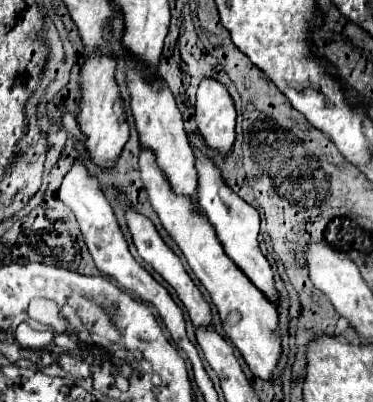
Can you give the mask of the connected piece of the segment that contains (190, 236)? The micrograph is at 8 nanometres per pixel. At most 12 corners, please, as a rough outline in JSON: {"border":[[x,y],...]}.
{"border":[[141,149],[139,169],[163,229],[219,311],[251,373],[271,381],[279,313],[225,255]]}

